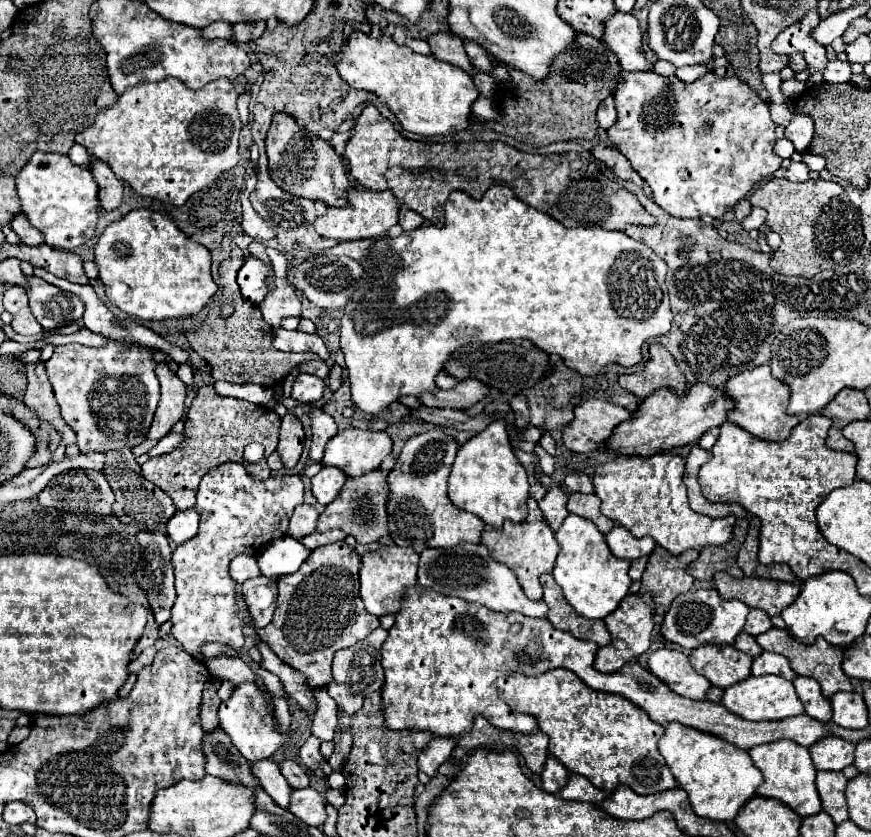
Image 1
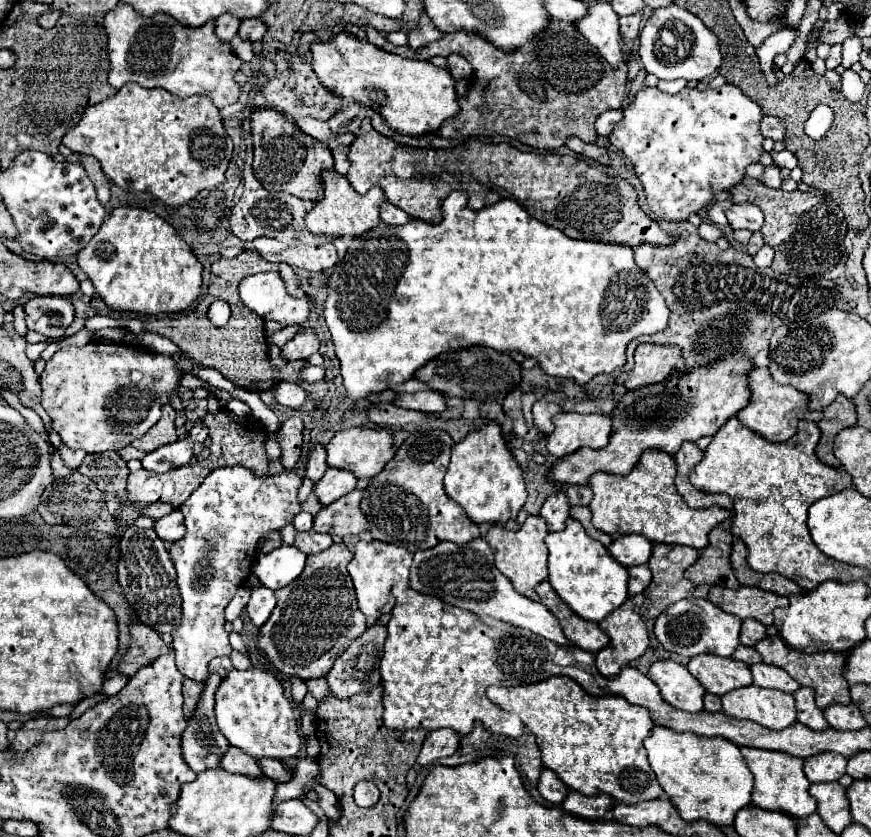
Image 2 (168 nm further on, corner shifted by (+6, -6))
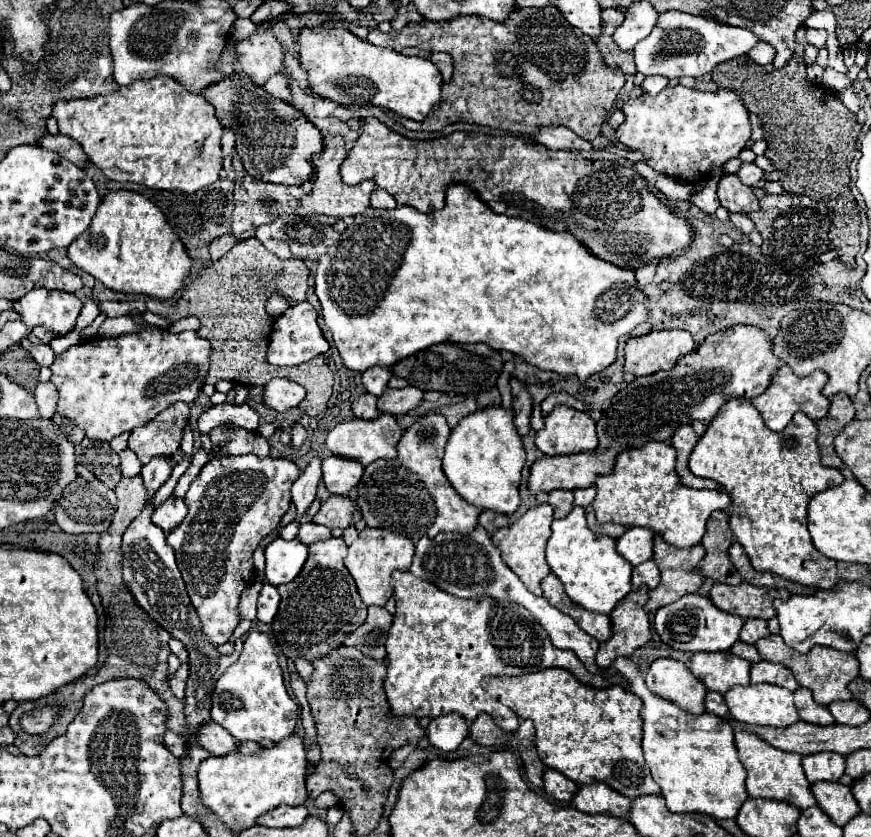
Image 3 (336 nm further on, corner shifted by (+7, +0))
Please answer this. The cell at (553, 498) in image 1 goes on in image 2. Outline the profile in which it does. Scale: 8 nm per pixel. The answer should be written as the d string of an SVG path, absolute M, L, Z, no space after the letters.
M565 492L551 494L545 500L545 504L543 504L539 514L541 514L541 518L545 518L549 532L563 530L565 528L565 520L569 518L569 502L567 502Z

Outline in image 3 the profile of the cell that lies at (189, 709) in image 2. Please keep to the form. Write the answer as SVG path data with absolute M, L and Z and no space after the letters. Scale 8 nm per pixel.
M182 664L176 674L170 676L170 688L176 698L184 698L184 688L186 688L186 678L188 678L188 664Z

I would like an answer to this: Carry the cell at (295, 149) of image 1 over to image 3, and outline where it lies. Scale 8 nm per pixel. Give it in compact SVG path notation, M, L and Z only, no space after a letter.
M238 72L214 82L208 86L208 90L204 90L202 96L214 106L222 128L234 132L236 152L252 178L296 186L312 178L312 156L322 150L322 134L292 104L274 98L262 86L254 84L246 74Z

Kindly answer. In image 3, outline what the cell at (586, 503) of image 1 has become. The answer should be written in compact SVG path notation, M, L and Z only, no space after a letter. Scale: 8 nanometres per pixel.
M592 506L586 508L586 518L588 518L590 530L596 532L596 534L606 534L606 536L612 536L612 538L620 538L628 530L628 526L620 526L620 524L598 524L596 518L594 518Z

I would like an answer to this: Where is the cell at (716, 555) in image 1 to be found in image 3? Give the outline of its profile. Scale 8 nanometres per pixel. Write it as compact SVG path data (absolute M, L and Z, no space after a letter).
M716 512L708 518L706 534L702 538L702 546L706 548L706 556L702 562L696 566L696 570L714 582L722 584L740 584L742 576L738 570L732 566L728 558L728 548L732 546L734 536L732 530L728 528L728 514L726 512Z

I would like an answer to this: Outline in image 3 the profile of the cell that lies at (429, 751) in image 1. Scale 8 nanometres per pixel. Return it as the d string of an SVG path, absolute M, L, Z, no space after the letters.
M450 712L446 716L438 716L430 722L428 740L436 748L440 748L444 752L452 752L468 736L468 730L470 730L468 722L460 714Z

